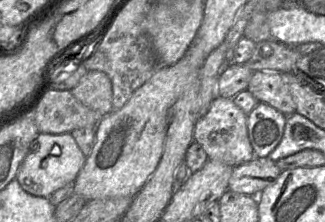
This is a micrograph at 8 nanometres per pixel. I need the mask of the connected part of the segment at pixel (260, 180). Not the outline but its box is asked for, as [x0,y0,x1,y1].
[228,157,281,196]

